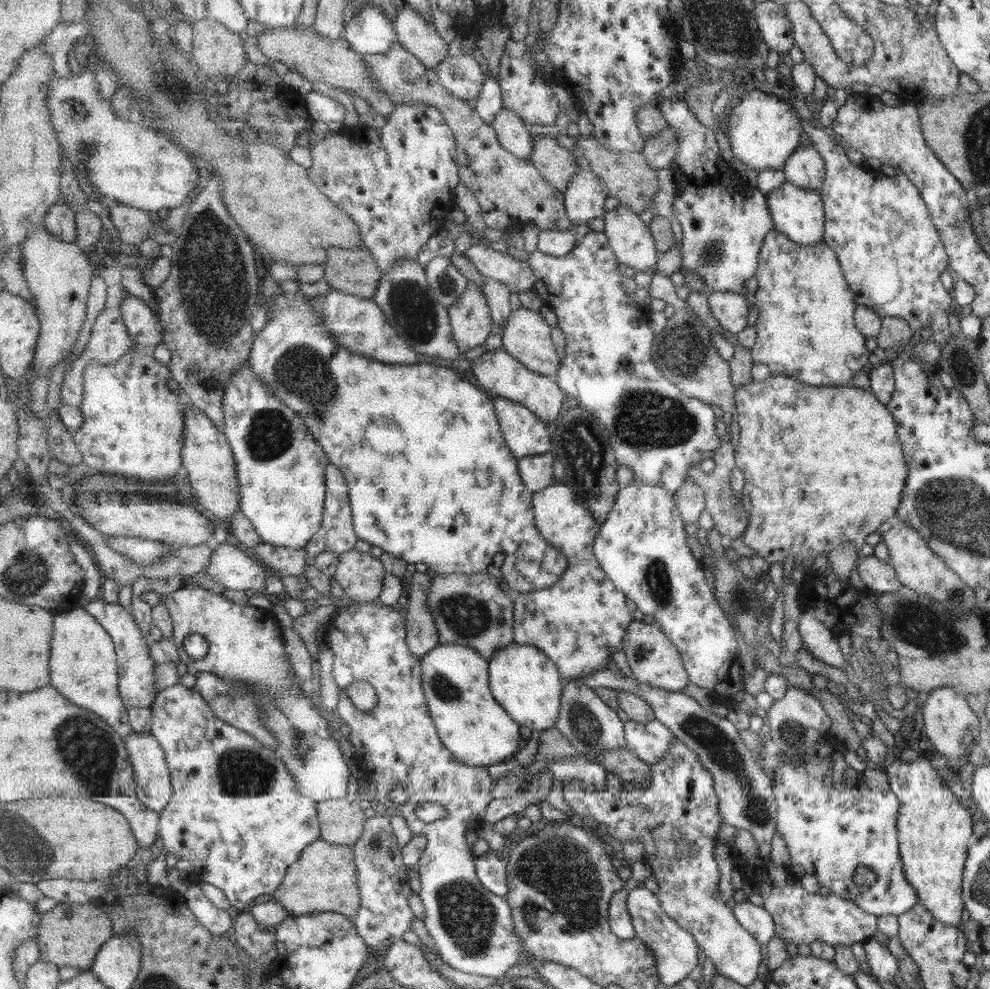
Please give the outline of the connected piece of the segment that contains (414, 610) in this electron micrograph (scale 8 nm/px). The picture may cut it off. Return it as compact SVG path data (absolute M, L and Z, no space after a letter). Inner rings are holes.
M414 572L406 617L407 646L417 660L423 660L440 645L434 614L427 604L433 579L427 573Z

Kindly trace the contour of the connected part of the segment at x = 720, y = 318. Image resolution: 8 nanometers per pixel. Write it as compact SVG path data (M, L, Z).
M707 291L706 302L719 328L734 335L745 328L747 302L741 298L741 294L733 294L730 291Z

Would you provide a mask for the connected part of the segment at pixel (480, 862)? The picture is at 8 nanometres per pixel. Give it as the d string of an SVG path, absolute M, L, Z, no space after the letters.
M492 849L475 859L478 877L483 886L499 896L506 897L509 892L508 862L497 856Z

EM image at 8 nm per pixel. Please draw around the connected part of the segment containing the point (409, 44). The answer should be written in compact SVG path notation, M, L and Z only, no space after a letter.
M405 8L398 11L396 20L394 21L395 32L398 41L409 51L419 57L419 60L427 67L436 69L446 58L448 58L449 50L448 42L439 34L433 22L427 21L416 10Z

